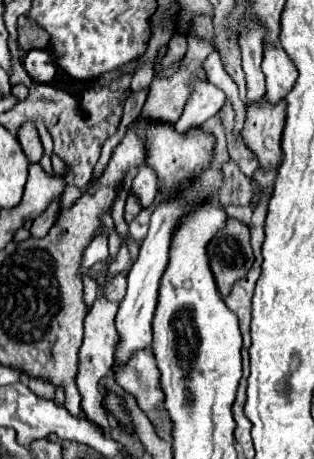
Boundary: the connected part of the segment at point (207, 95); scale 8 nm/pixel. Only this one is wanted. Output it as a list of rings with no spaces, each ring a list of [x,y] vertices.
[[[195,80],[191,88],[193,90],[187,98],[183,114],[175,124],[175,130],[181,134],[191,128],[199,128],[205,120],[215,116],[219,108],[225,104],[225,94],[207,80]]]

